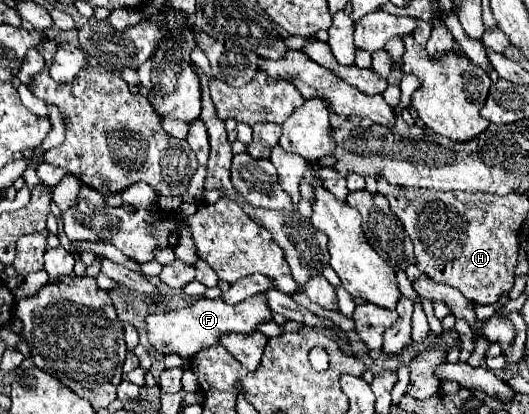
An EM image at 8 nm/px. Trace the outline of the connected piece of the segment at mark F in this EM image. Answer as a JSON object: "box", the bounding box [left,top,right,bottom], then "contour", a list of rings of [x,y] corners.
{"box":[146,293,272,359],"contour":[[[258,293],[254,297],[248,297],[246,301],[238,303],[238,305],[228,305],[222,299],[206,299],[200,297],[194,305],[184,307],[184,309],[176,309],[170,313],[154,313],[146,317],[148,323],[148,339],[154,345],[156,351],[160,353],[178,353],[186,359],[194,357],[194,353],[198,353],[198,349],[202,347],[210,347],[220,343],[220,339],[224,335],[230,333],[254,333],[258,331],[258,325],[272,321],[272,309],[268,305],[266,293]]]}

